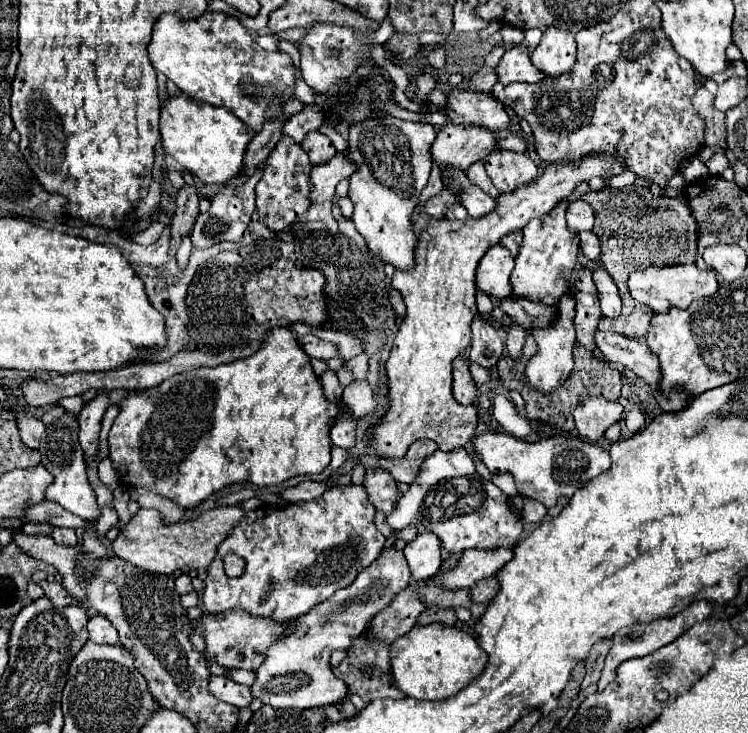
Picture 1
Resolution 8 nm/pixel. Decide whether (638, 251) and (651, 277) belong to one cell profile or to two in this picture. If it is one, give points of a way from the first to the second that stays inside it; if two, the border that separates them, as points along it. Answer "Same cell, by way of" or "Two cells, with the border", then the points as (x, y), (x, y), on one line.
Two cells, with the border (632, 297), (627, 285), (630, 274), (633, 274), (638, 270), (644, 271), (646, 270), (646, 268), (651, 268), (652, 266), (666, 267), (676, 265)

